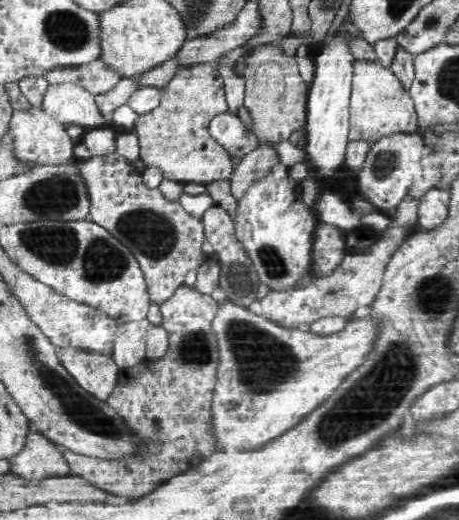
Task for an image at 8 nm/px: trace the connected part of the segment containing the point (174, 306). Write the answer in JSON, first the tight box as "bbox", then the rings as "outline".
{"bbox":[63,285,219,501],"outline":[[[184,285],[179,287],[166,302],[160,303],[159,308],[162,313],[161,326],[169,335],[169,350],[156,361],[145,359],[138,365],[119,368],[117,386],[106,401],[117,411],[131,433],[136,431],[138,435],[146,435],[146,437],[137,437],[141,444],[138,444],[138,447],[128,456],[120,458],[95,458],[69,449],[63,452],[71,475],[80,476],[90,485],[127,501],[138,501],[140,497],[146,497],[158,486],[162,486],[164,481],[180,473],[184,474],[190,469],[195,470],[203,459],[217,451],[212,431],[211,405],[214,385],[216,385],[216,369],[219,365],[219,342],[213,326],[219,303],[212,296]]]}

